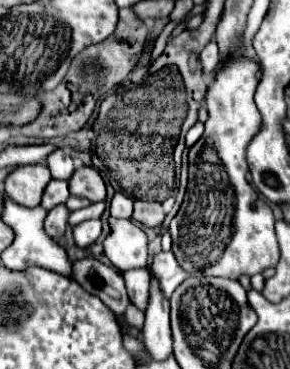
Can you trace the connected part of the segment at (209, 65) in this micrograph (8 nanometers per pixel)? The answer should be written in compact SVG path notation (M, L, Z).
M211 41L203 51L201 51L201 65L203 65L203 75L206 78L207 85L209 85L213 79L213 69L219 65L219 49L217 49L217 43Z

